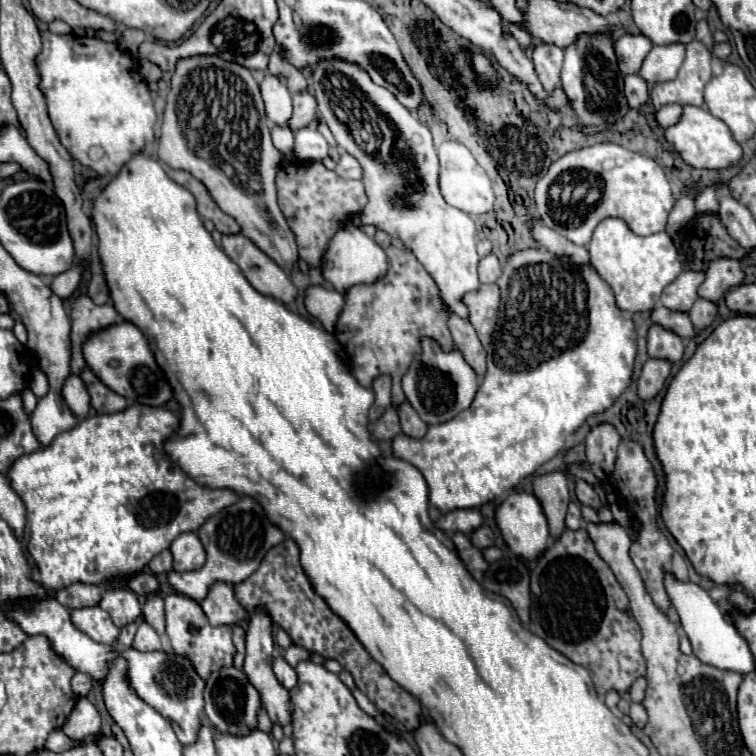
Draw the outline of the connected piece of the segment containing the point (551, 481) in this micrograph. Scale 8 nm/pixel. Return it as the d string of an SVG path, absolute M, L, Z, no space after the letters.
M556 470L556 472L534 476L532 486L534 486L534 494L542 502L544 514L548 518L550 534L552 534L552 538L558 538L562 534L562 530L566 528L564 516L566 516L566 508L570 502L568 480L566 480L564 472Z

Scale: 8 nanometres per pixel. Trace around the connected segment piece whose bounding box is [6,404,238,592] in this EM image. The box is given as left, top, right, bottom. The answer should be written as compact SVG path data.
M132 404L122 412L114 412L114 414L98 414L94 418L84 418L80 420L72 430L66 430L62 434L58 434L52 444L32 452L32 454L24 454L20 458L16 458L16 464L12 464L12 472L8 472L8 482L14 488L14 492L20 496L20 500L26 504L26 527L24 537L28 537L28 543L24 548L28 555L31 556L34 563L32 566L31 578L35 582L42 584L44 588L56 592L60 588L66 588L68 584L74 582L84 582L84 584L96 584L102 586L106 580L120 580L126 576L132 576L136 572L140 572L156 554L160 554L162 550L170 548L172 540L182 534L182 532L196 532L210 516L218 514L222 508L234 504L238 500L238 496L232 490L214 490L208 486L200 486L198 482L194 482L186 472L182 472L164 452L162 442L166 438L170 438L176 428L178 428L178 418L168 410L168 408L152 408L152 406L144 406L144 404Z

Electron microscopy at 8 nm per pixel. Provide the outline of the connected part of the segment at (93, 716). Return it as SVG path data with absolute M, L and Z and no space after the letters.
M78 698L76 708L72 710L72 716L68 716L68 720L64 722L62 730L70 738L76 738L76 740L98 734L100 732L100 714L88 698Z

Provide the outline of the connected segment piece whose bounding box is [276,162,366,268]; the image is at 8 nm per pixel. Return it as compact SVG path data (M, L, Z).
M308 162L308 164L282 168L276 174L276 186L278 186L280 210L284 212L286 220L290 222L290 228L296 234L300 258L308 262L310 268L320 268L322 256L332 236L342 228L346 218L360 214L366 204L366 192L362 180L344 180L332 170L324 168L322 164L320 168L316 168L316 172L314 168L310 172L310 162Z

